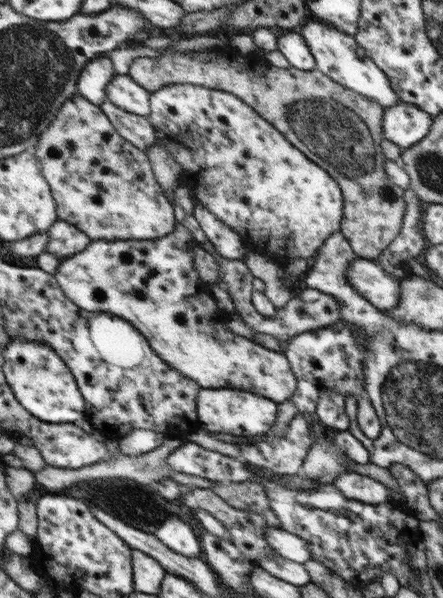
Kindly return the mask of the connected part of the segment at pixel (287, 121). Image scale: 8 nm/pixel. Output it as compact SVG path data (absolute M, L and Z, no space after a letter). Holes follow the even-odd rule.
M229 45L214 46L210 48L210 54L218 54L218 66L200 60L195 52L161 49L156 57L132 60L128 75L150 93L166 85L177 84L196 84L212 90L228 91L258 110L262 118L270 118L270 122L274 122L274 126L278 126L278 130L282 130L282 134L286 134L286 138L290 138L302 154L310 154L318 166L334 174L344 199L344 216L339 231L348 240L353 254L370 261L380 257L401 232L405 207L403 190L390 181L382 170L378 142L384 138L381 134L384 107L374 99L334 82L317 68L309 71L292 67L270 68L270 62L262 62L263 58L258 58L259 51L244 53ZM238 58L254 58L254 75L253 71L249 74L236 71ZM258 74L264 74L264 82L256 82Z

